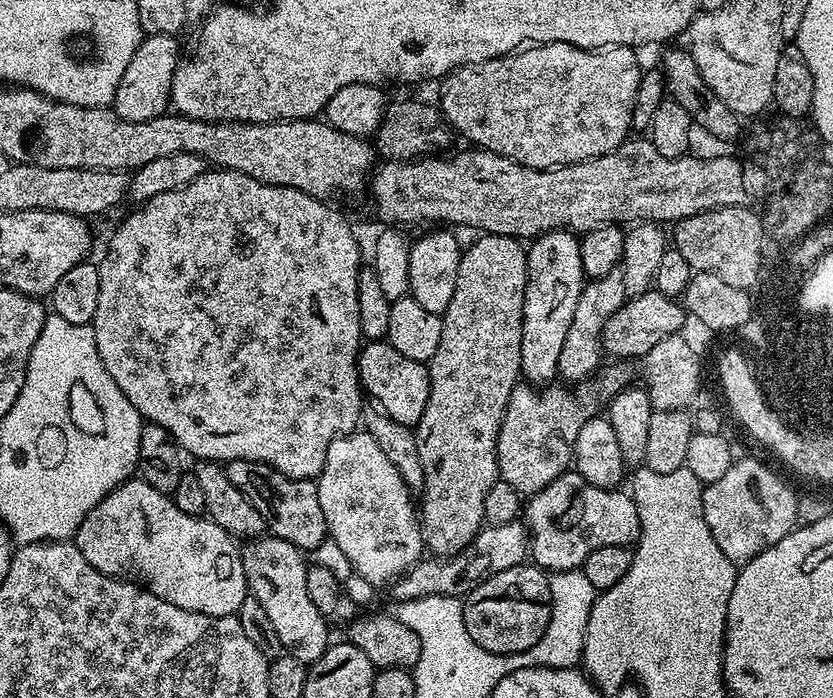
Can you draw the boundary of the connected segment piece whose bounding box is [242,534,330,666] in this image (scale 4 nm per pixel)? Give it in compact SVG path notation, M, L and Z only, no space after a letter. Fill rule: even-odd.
M268 534L251 541L243 549L242 555L244 572L248 576L248 591L251 596L258 598L258 602L262 602L274 626L274 634L278 634L281 649L306 666L322 658L322 654L330 647L328 624L324 621L327 620L325 613L320 612L314 602L310 602L310 594L306 591L308 564L300 557L303 556L301 549Z

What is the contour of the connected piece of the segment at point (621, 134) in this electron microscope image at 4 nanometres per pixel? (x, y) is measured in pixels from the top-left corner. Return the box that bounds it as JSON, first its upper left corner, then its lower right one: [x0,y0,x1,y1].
[438,42,642,169]

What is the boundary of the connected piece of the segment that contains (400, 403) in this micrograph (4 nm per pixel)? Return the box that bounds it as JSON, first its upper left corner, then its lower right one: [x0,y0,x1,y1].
[360,342,432,426]

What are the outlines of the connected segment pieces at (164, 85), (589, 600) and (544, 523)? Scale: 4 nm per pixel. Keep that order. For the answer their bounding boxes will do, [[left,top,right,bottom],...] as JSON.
[[112,35,178,121],[533,571,596,668],[526,486,640,570]]

